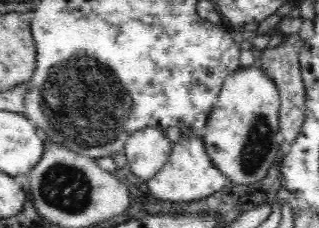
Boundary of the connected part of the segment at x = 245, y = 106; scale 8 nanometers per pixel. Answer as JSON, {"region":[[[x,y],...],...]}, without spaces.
{"region":[[[241,66],[238,71],[228,75],[224,81],[218,99],[212,107],[212,113],[206,121],[204,146],[212,162],[216,164],[216,169],[224,174],[228,181],[235,185],[256,185],[258,181],[266,177],[268,169],[278,162],[279,149],[284,145],[284,136],[280,132],[279,109],[281,105],[280,92],[262,68],[254,66]]]}

